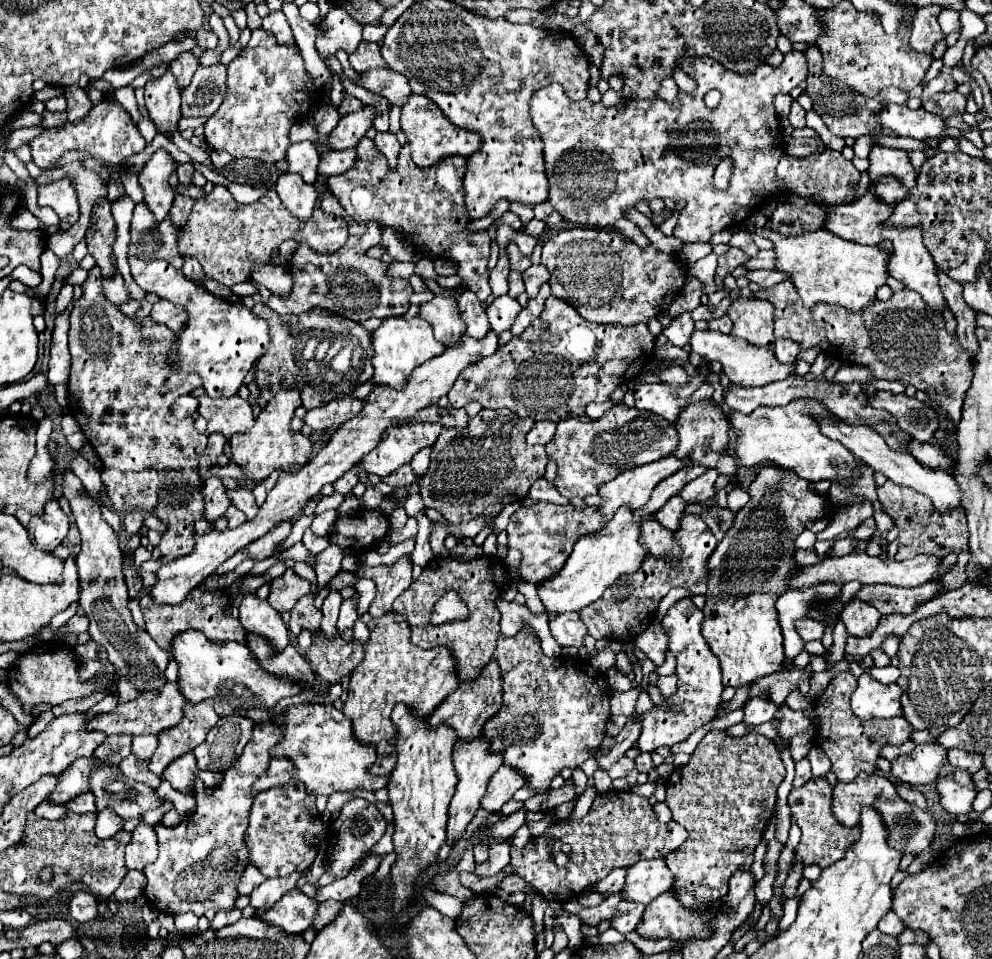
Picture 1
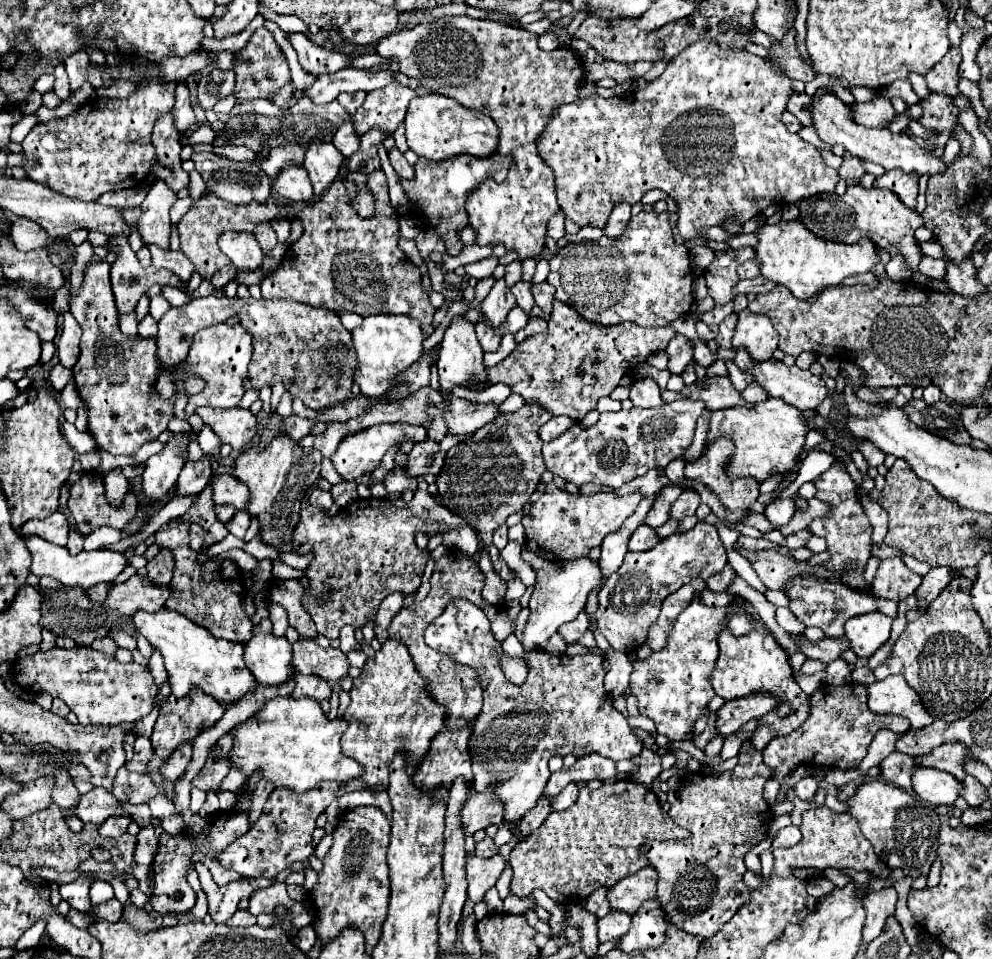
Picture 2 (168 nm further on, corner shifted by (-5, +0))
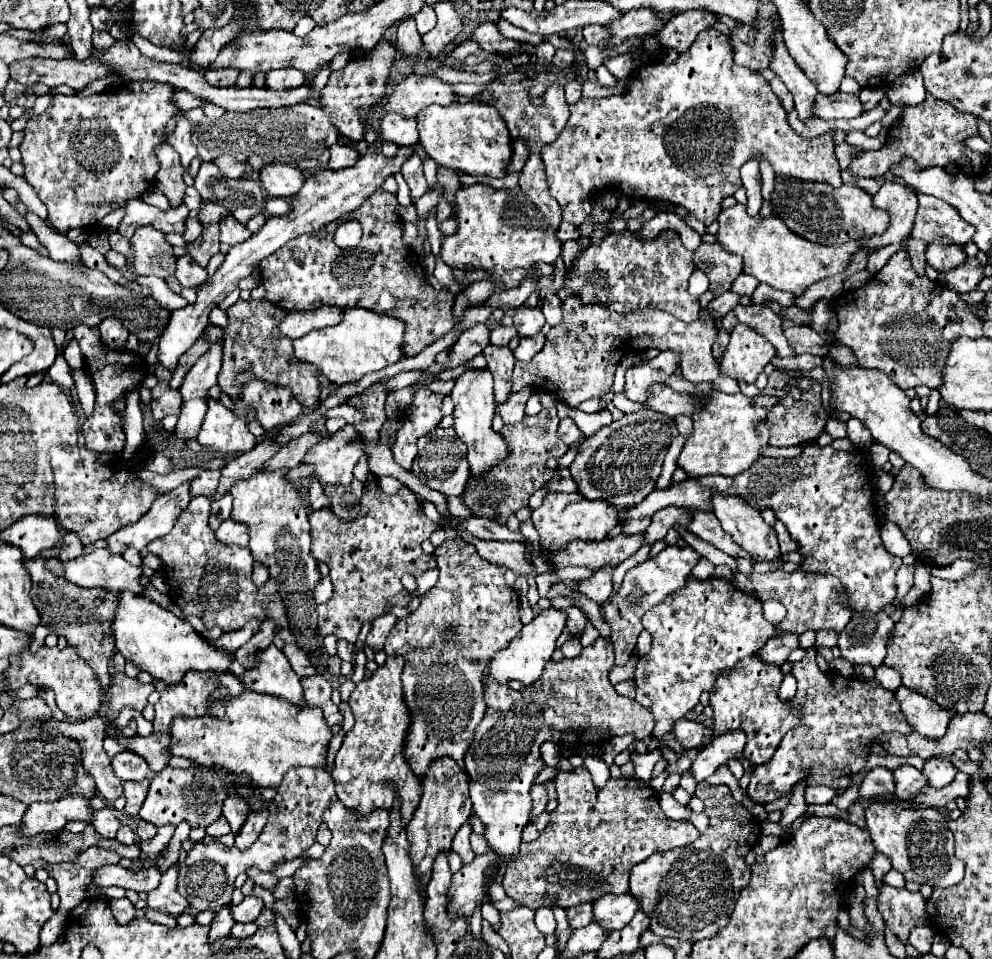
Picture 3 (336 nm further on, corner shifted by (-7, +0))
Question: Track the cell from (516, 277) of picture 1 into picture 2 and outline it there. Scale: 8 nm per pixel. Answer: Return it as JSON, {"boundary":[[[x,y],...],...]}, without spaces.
{"boundary":[[[518,281],[518,283],[512,287],[512,293],[516,295],[516,303],[530,315],[530,309],[532,309],[532,305],[534,305],[534,299],[532,299],[532,293],[530,293],[530,283]]]}

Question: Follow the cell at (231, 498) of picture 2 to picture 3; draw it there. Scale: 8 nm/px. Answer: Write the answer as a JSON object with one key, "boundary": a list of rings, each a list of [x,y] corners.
{"boundary":[[[202,471],[196,479],[190,481],[190,495],[212,497],[218,487],[218,477],[220,477],[220,471]]]}

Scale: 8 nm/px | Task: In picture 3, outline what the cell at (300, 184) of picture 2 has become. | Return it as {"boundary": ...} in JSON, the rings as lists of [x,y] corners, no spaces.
{"boundary":[[[270,163],[260,169],[260,183],[270,197],[292,197],[302,189],[304,175],[298,167]]]}

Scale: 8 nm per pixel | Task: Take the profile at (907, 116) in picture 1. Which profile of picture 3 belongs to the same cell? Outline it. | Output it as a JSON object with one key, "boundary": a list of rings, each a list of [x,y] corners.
{"boundary":[[[848,93],[816,95],[812,113],[820,119],[854,119],[862,115],[862,103],[856,95]]]}

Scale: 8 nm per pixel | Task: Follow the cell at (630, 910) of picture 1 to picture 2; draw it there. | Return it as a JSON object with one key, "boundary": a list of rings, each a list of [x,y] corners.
{"boundary":[[[610,911],[606,917],[602,917],[598,921],[598,939],[600,939],[600,943],[624,937],[630,929],[630,919],[632,919],[632,915],[626,913],[626,911]]]}

